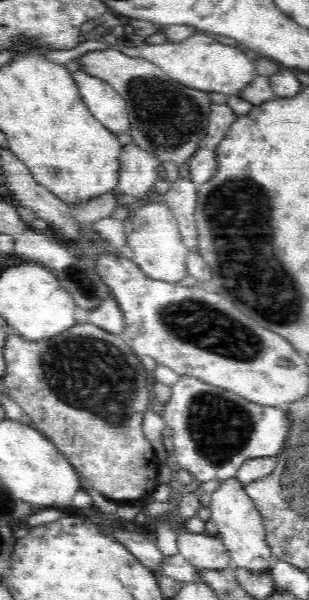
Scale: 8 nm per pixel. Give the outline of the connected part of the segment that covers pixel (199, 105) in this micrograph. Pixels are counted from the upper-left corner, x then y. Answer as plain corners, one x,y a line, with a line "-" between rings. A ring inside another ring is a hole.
117,47
88,52
77,60
81,66
79,70
110,84
126,103
130,122
128,135
133,144
152,152
161,164
188,164
201,146
210,121
212,102
208,92
187,86
169,76
154,62
127,56

